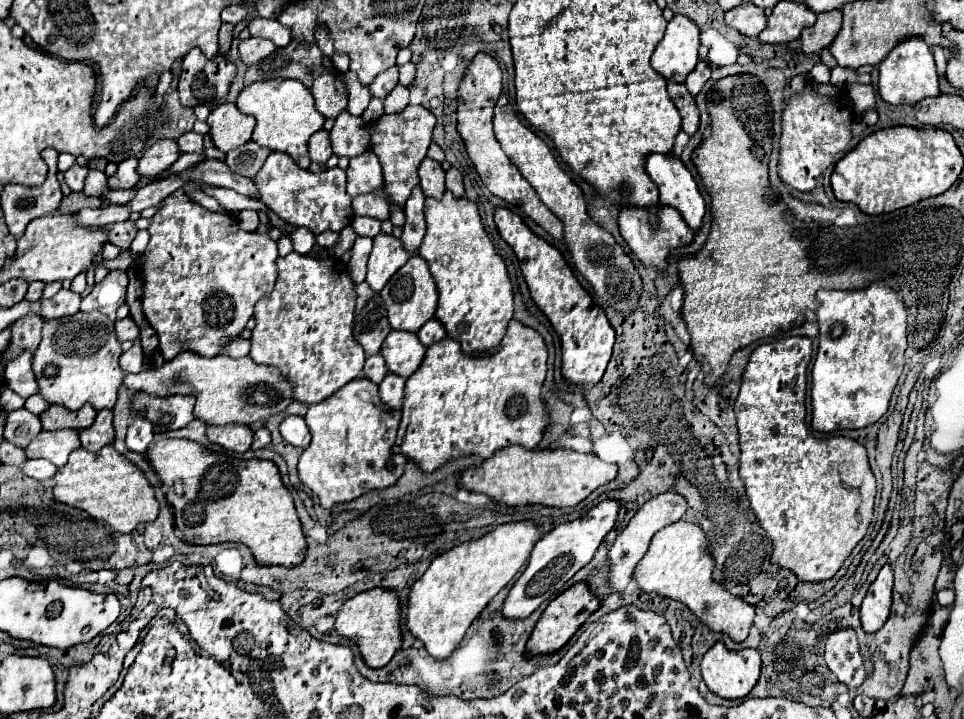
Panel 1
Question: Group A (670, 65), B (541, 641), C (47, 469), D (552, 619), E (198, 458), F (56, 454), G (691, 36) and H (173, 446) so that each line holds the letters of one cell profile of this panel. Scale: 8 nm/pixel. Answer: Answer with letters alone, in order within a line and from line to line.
A G
B D
C
E H
F

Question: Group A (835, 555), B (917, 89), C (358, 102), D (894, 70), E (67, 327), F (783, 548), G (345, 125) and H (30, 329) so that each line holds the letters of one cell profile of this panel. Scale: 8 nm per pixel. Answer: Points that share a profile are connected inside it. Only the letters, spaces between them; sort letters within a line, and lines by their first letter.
A F
B D
C
E
G
H

